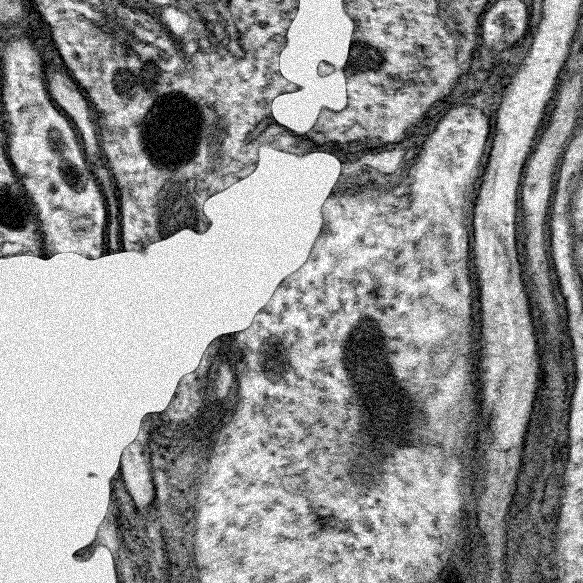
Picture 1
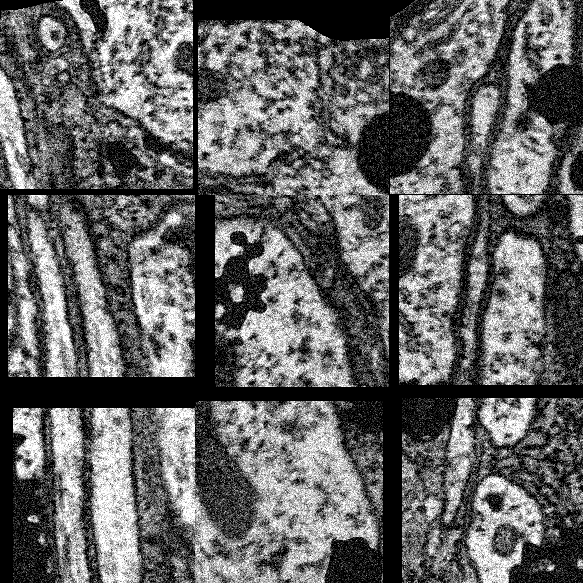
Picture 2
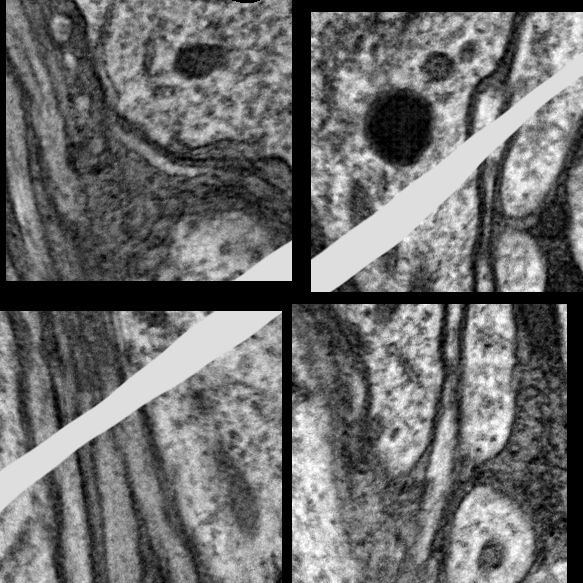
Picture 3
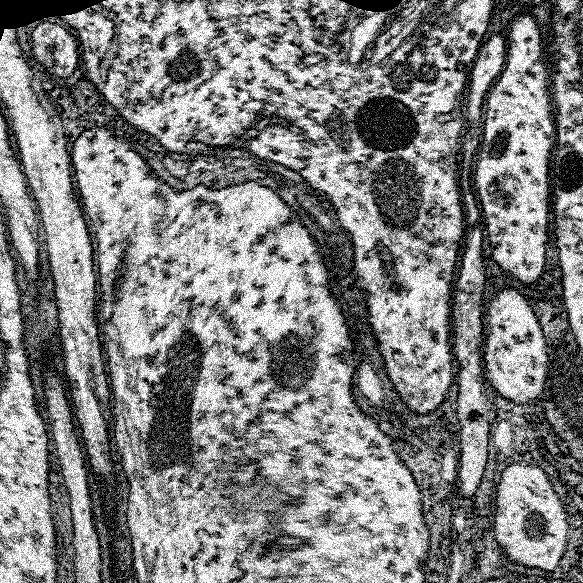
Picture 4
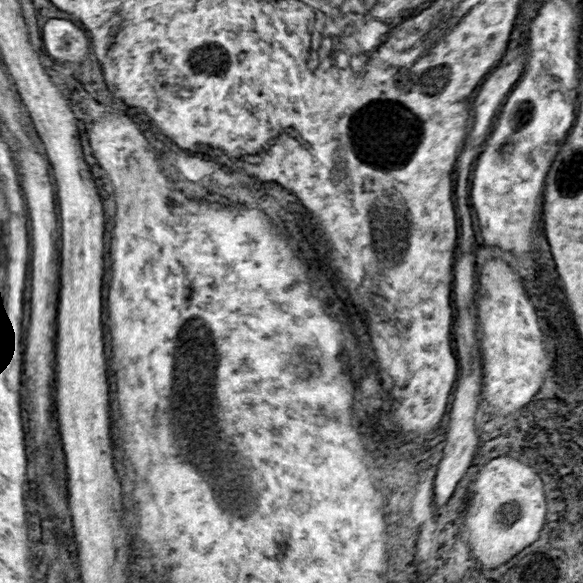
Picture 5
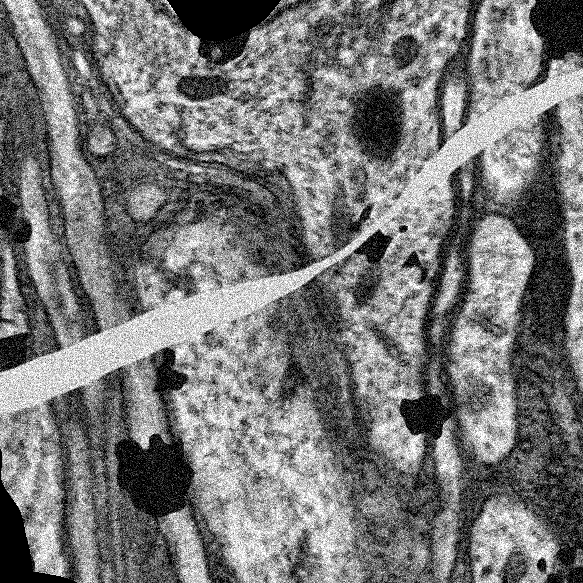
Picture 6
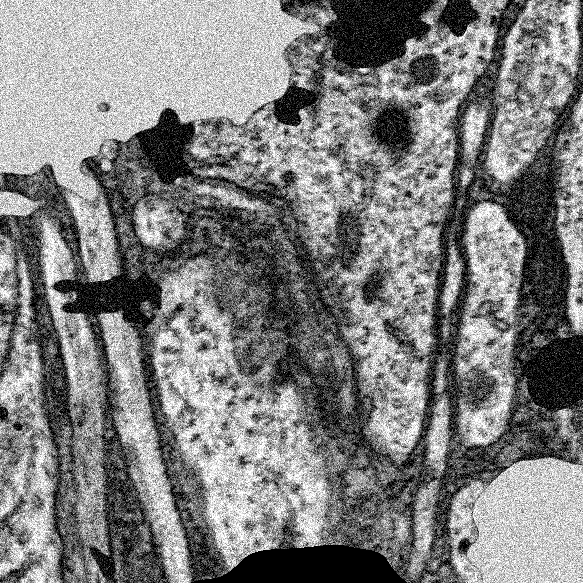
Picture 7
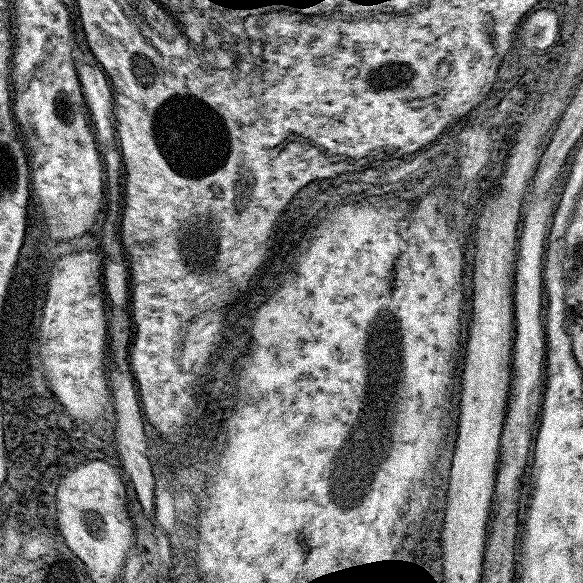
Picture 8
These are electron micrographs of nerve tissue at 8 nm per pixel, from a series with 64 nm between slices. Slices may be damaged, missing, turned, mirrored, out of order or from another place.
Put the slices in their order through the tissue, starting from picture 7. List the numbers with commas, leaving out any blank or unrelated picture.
7, 6, 3, 2, 8, 5, 1, 4

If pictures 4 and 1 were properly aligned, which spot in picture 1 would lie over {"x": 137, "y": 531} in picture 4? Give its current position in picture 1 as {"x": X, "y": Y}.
{"x": 459, "y": 504}

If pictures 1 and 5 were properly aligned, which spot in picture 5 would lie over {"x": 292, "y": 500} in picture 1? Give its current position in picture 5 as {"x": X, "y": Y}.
{"x": 303, "y": 521}

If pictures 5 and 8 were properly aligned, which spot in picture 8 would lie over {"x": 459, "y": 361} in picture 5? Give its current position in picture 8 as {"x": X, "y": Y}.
{"x": 125, "y": 353}

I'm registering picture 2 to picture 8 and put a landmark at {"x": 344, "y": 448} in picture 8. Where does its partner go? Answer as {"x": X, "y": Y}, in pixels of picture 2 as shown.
{"x": 237, "y": 476}

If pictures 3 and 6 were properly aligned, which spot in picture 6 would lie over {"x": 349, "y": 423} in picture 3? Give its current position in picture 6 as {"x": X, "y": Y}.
{"x": 342, "y": 405}

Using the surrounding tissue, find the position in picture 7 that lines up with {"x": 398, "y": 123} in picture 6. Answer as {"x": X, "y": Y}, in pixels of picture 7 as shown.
{"x": 413, "y": 132}

